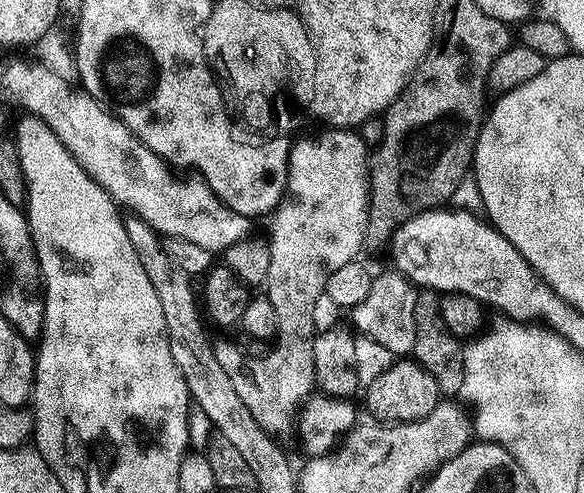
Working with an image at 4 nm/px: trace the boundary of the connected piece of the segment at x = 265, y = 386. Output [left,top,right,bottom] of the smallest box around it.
[215,127,369,439]

